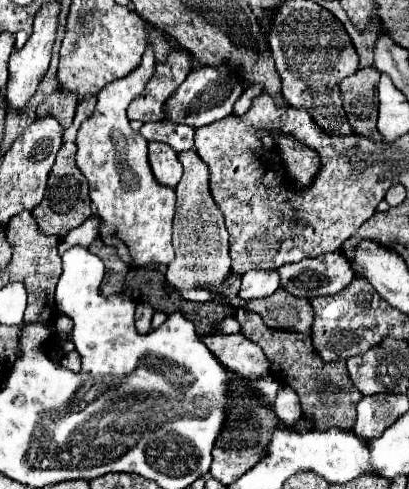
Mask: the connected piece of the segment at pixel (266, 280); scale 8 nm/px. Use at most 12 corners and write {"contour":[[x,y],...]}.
{"contour":[[275,269],[243,275],[239,297],[273,295],[281,277]]}

